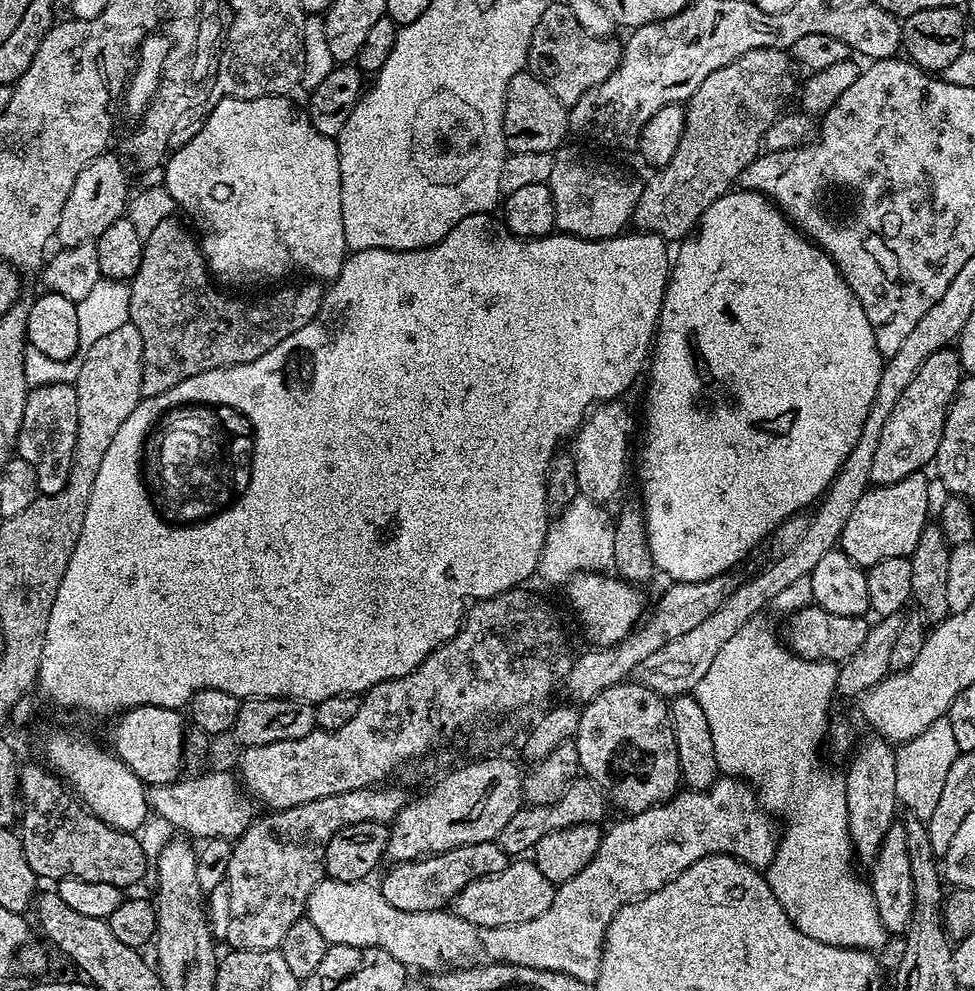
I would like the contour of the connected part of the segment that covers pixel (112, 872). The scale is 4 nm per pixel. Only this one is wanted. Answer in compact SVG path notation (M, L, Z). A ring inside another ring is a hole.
M24 764L20 770L19 799L22 801L22 815L18 820L18 831L22 850L26 850L26 862L30 862L30 870L38 878L44 876L51 882L59 882L66 878L78 878L82 882L110 882L110 886L118 886L121 890L129 890L144 875L150 872L150 856L144 853L140 845L139 835L123 832L102 822L89 812L75 795L62 783L59 776L51 768L40 764Z

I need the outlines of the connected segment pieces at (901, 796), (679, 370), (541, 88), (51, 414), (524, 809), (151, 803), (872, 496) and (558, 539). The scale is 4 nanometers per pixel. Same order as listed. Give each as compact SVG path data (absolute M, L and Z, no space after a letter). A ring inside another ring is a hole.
M947 717L942 719L938 719L937 722L932 722L930 726L922 732L922 734L915 736L913 739L903 741L895 751L896 760L895 760L895 794L897 801L904 807L904 805L908 808L906 809L911 815L918 817L922 821L927 821L931 814L934 814L934 809L938 806L938 801L940 795L942 795L943 783L946 782L947 771L950 770L950 767L953 766L954 762L957 760L959 756L959 748L957 746L957 742L954 737L954 730L950 727L950 722Z
M747 190L727 192L725 196L718 198L718 202L714 202L710 206L710 210L706 210L706 214L702 214L700 223L696 225L691 235L679 241L677 248L680 249L677 252L675 249L674 259L670 264L668 285L664 291L660 319L656 321L656 335L650 349L650 363L646 368L648 393L644 396L644 449L640 452L640 465L637 466L636 472L640 475L640 492L644 495L642 507L644 509L645 533L648 535L648 545L650 546L652 561L656 564L656 572L660 574L665 572L669 576L667 578L669 581L681 584L682 582L702 582L715 576L731 573L735 569L732 567L739 560L746 559L767 536L769 539L776 529L780 527L780 523L783 520L788 520L792 516L803 513L805 511L803 508L807 504L810 504L810 506L815 505L823 497L829 486L831 486L833 478L838 474L842 462L848 457L850 450L854 450L854 446L862 434L866 414L874 402L874 394L878 394L878 382L882 378L882 370L886 360L885 357L880 355L878 346L874 342L874 330L870 326L870 318L866 318L866 314L862 310L854 290L850 290L850 286L844 280L844 275L840 273L838 266L817 244L812 243L803 232L797 232L789 224L787 216L767 196L763 196L761 192L749 192Z
M525 70L513 72L504 90L504 147L509 153L555 153L565 143L564 135L570 132L570 112L538 77Z
M71 383L38 384L29 391L15 451L34 470L37 489L53 496L66 486L78 442L78 394Z
M577 778L564 792L564 796L558 798L558 802L521 806L518 814L514 814L514 818L510 818L510 822L506 822L506 826L503 827L498 837L499 846L510 858L523 857L535 849L539 840L546 838L546 834L554 830L579 824L599 825L600 819L604 816L604 808L606 809L606 801L599 788L587 778Z
M209 770L203 776L184 778L174 784L150 784L146 791L148 807L155 815L157 812L166 823L181 828L185 837L197 836L200 842L214 838L235 841L254 819L253 797L242 787L235 771Z
M919 471L893 484L869 487L862 498L858 498L858 506L854 506L846 526L842 526L839 551L865 570L886 558L911 557L918 538L922 538L922 530L930 522L928 480L924 475Z
M578 495L549 523L540 555L539 579L564 586L578 572L604 572L615 565L614 516L598 505L596 500Z

